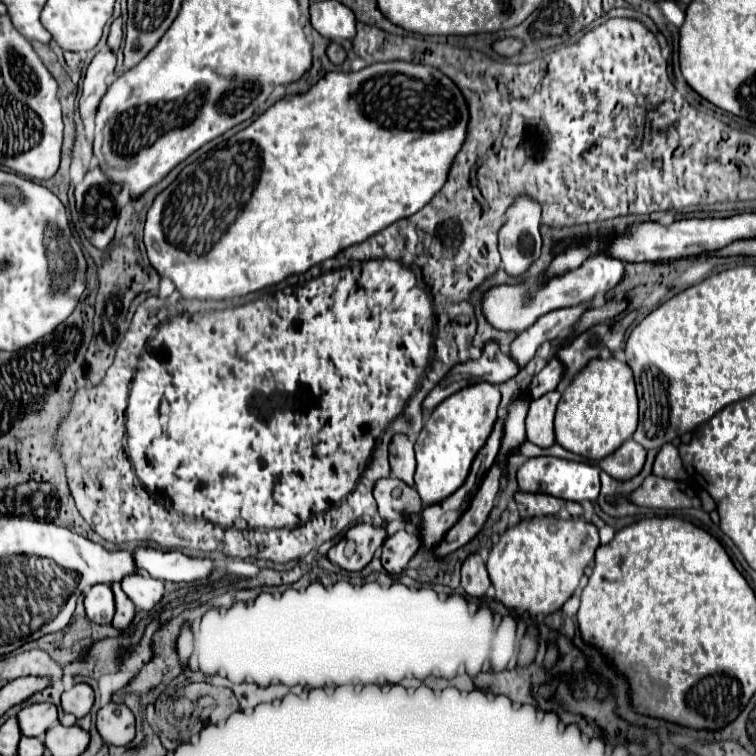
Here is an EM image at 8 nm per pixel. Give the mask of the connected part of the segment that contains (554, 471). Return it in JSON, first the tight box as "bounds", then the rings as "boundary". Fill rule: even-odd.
{"bounds":[518,456,600,502],"boundary":[[[538,456],[538,458],[528,458],[520,470],[518,470],[518,488],[520,492],[542,492],[550,496],[558,496],[562,500],[590,500],[594,502],[600,492],[600,468],[594,468],[584,462],[574,462],[574,460],[564,460],[564,458],[554,458],[554,456]]]}

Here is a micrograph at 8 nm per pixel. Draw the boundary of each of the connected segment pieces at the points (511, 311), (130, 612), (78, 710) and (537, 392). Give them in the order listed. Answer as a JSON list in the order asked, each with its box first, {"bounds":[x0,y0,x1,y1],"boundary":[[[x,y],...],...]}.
[{"bounds":[484,254,624,332],"boundary":[[[606,254],[592,256],[588,258],[580,268],[566,272],[564,276],[558,276],[546,284],[538,278],[534,284],[526,286],[496,286],[484,296],[484,316],[494,328],[500,330],[518,330],[522,332],[524,328],[532,326],[540,316],[558,310],[558,308],[568,308],[568,306],[578,306],[582,302],[590,302],[598,294],[606,294],[612,290],[620,280],[624,278],[624,262]]]},{"bounds":[110,584,134,630],"boundary":[[[110,584],[112,592],[114,592],[114,602],[116,602],[116,612],[114,612],[114,620],[112,624],[118,628],[118,630],[124,630],[128,628],[128,624],[132,622],[134,618],[134,604],[128,600],[128,596],[122,592],[120,584]]]},{"bounds":[62,684,94,718],"boundary":[[[74,684],[70,690],[62,694],[62,710],[68,714],[74,714],[76,718],[82,718],[90,712],[94,702],[94,692],[88,684]]]},{"bounds":[530,358,562,398],"boundary":[[[552,358],[538,374],[534,374],[530,382],[530,396],[540,398],[542,394],[556,390],[562,382],[562,362],[558,358]]]}]

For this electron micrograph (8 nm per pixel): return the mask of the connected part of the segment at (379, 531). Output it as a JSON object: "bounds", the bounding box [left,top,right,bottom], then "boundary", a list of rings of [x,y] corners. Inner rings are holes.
{"bounds":[326,524,388,572],"boundary":[[[356,524],[346,532],[346,536],[336,546],[332,546],[328,550],[326,558],[332,564],[336,564],[336,566],[340,566],[340,568],[344,568],[348,572],[358,572],[372,560],[376,548],[382,546],[386,536],[388,536],[386,528],[374,528],[372,524]],[[346,540],[356,542],[356,552],[350,558],[344,556]]]}

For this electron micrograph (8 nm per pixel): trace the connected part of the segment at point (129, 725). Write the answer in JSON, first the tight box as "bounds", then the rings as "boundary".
{"bounds":[96,704,134,746],"boundary":[[[106,704],[98,710],[96,728],[106,744],[126,746],[134,740],[134,716],[124,704]]]}

